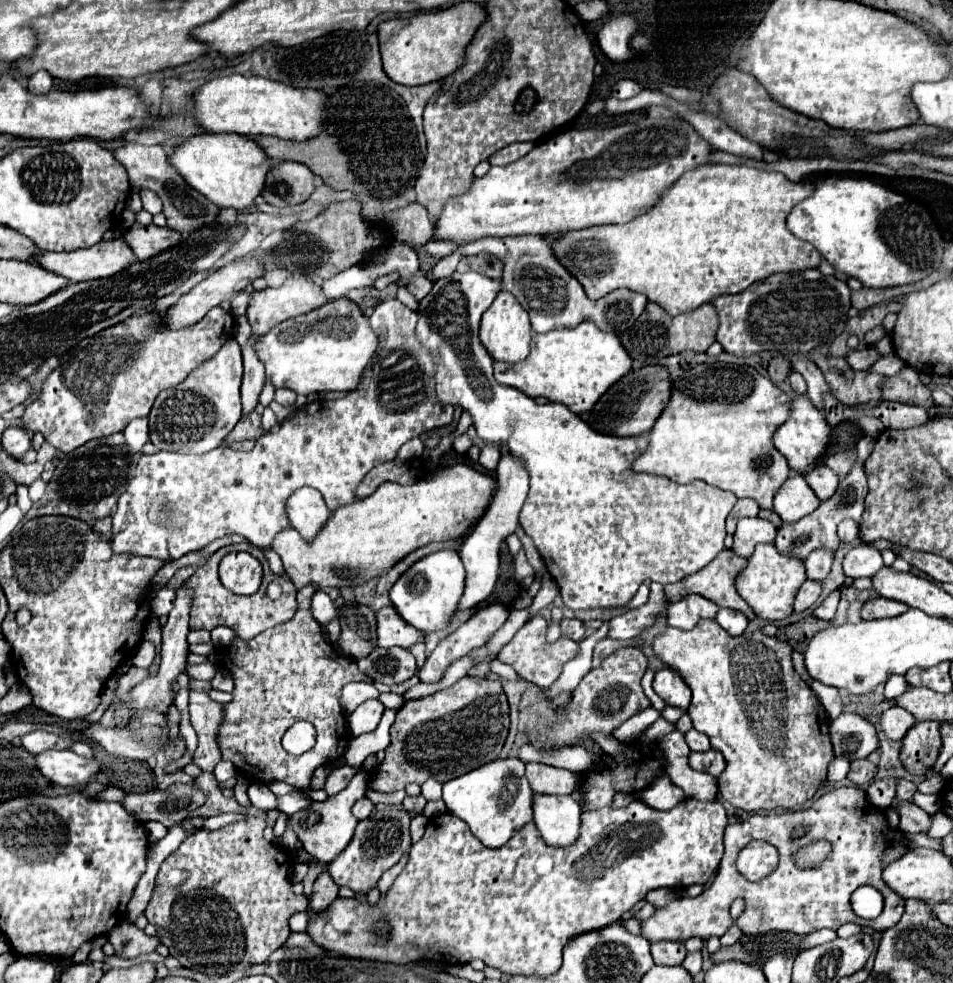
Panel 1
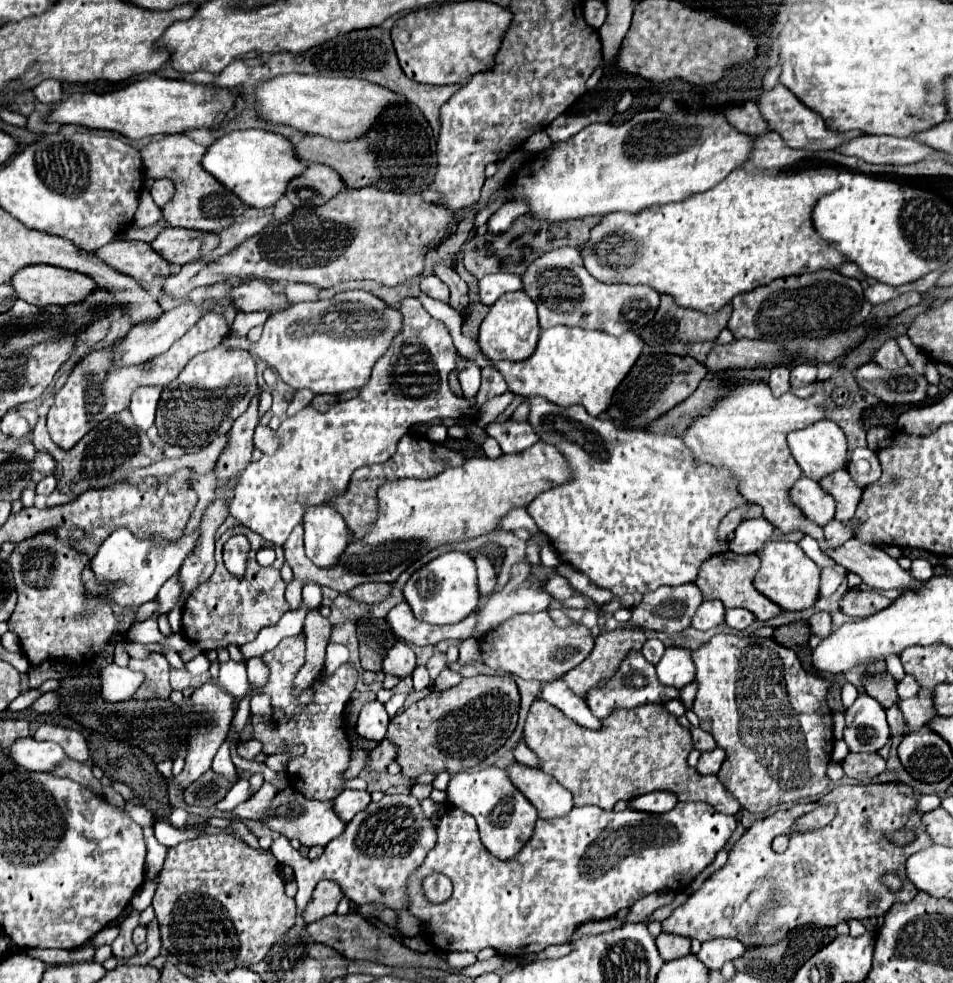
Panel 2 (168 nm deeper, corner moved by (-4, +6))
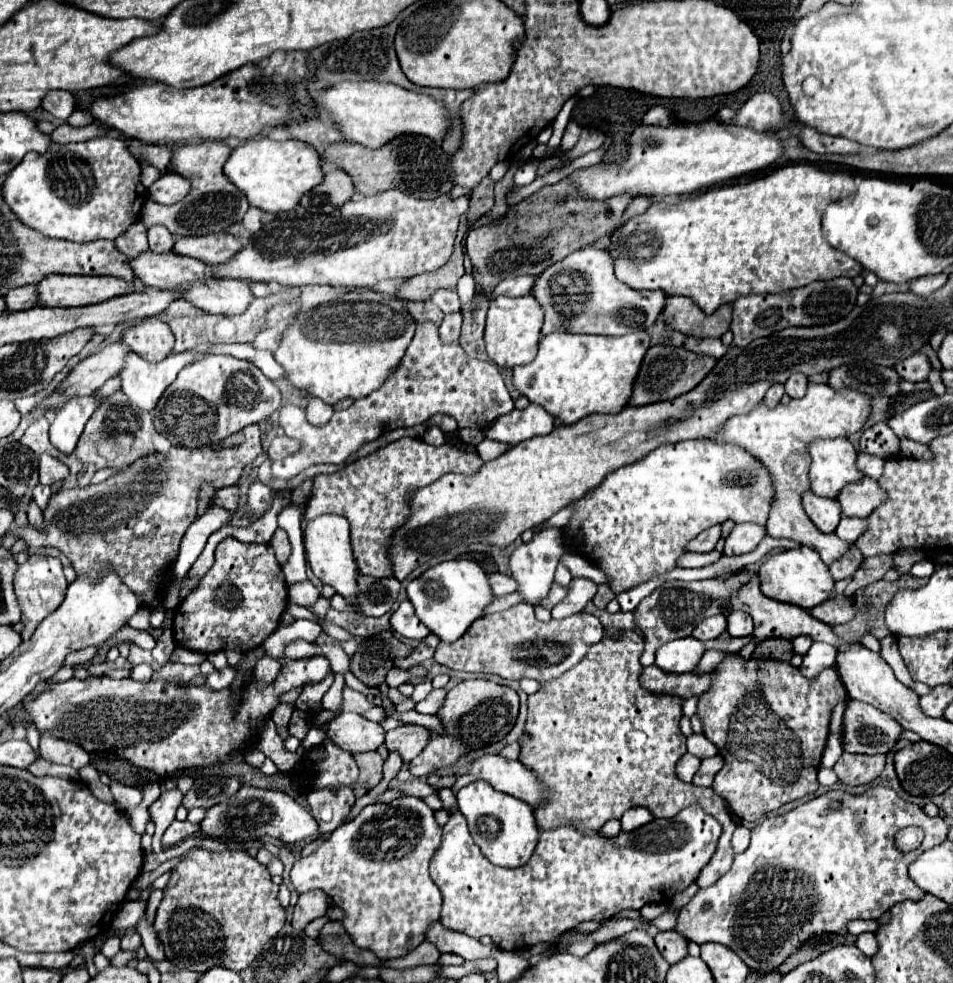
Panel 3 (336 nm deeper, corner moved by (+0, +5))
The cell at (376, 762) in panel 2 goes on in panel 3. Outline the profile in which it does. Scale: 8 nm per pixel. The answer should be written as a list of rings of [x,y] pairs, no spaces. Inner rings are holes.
[[[401,725],[397,729],[387,731],[385,735],[385,747],[393,753],[399,753],[399,757],[409,763],[415,755],[423,751],[423,745],[427,745],[429,729],[421,725]]]

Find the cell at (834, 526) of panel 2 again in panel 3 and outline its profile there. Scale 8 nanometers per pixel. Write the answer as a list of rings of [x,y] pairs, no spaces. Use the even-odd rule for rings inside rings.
[[[843,517],[835,529],[835,535],[841,539],[841,541],[847,541],[847,543],[853,543],[859,533],[863,533],[867,521],[865,519],[849,519],[849,517]]]

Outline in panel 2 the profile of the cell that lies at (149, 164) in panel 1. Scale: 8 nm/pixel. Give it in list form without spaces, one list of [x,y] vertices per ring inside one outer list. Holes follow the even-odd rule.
[[[185,134],[159,136],[159,140],[153,140],[149,146],[141,150],[147,178],[169,178],[175,182],[177,192],[173,200],[162,208],[163,218],[169,222],[169,226],[193,228],[203,232],[221,232],[223,228],[239,220],[245,212],[245,204],[239,200],[239,196],[235,196],[211,174],[207,174],[207,170],[201,166],[205,152],[207,152],[207,146],[193,142]]]

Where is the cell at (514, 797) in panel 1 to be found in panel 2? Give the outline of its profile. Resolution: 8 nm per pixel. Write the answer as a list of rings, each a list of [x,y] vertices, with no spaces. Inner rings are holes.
[[[485,768],[479,772],[459,772],[451,778],[447,796],[451,798],[453,806],[461,808],[463,812],[471,814],[477,820],[479,834],[483,846],[499,860],[511,860],[515,854],[521,852],[523,844],[529,842],[533,836],[533,828],[537,822],[535,806],[511,784],[505,770],[499,768]]]

